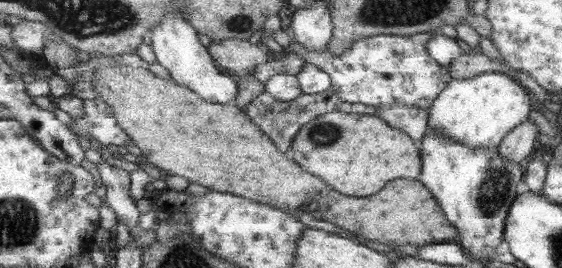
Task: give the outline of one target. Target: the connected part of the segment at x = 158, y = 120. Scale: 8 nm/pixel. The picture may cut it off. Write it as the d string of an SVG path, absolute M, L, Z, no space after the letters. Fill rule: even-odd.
M89 59L101 64L96 66L92 79L92 87L97 97L104 99L104 102L114 109L120 127L128 132L128 135L132 137L132 142L142 151L140 159L152 164L163 174L180 175L186 180L190 179L190 183L200 183L208 187L208 191L214 189L220 193L232 193L234 196L256 200L258 203L282 209L308 212L318 220L340 225L340 228L348 229L360 237L388 243L388 245L390 243L416 245L419 248L428 244L456 242L460 235L460 230L448 220L440 203L420 181L396 179L388 183L384 191L372 197L342 195L336 189L332 189L324 179L308 173L306 168L276 147L272 139L266 137L266 132L250 119L243 108L232 104L210 103L196 91L181 86L172 78L158 77L150 69L134 69L124 64L114 65L108 59Z

